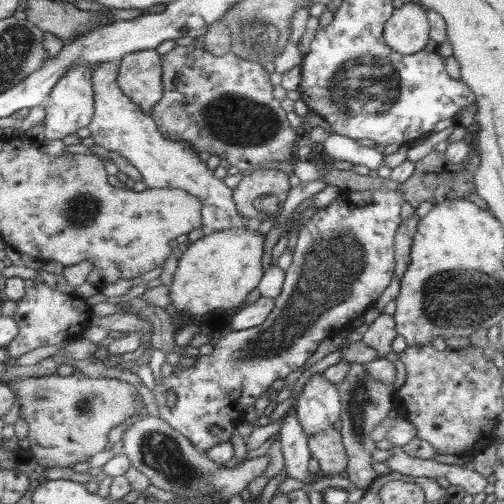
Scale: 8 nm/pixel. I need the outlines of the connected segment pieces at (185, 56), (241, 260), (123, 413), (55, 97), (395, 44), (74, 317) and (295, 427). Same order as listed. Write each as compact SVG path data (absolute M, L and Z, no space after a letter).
M191 44L188 46L176 45L170 52L161 55L161 67L164 94L162 98L156 102L156 106L150 110L149 114L153 117L158 132L161 132L166 140L182 140L184 144L190 144L190 148L192 148L194 152L209 152L210 156L219 156L230 162L231 166L235 166L241 172L248 170L249 166L258 166L258 164L262 164L262 162L292 162L297 159L295 153L299 148L297 143L300 136L296 133L296 130L292 128L288 119L286 119L286 111L280 106L280 101L274 98L269 73L260 63L238 58L234 52L226 53L224 56L214 56L214 54L210 54L210 52L204 50L201 45Z
M247 219L247 228L228 228L220 232L207 232L207 235L188 243L188 249L178 260L178 268L174 274L174 283L170 286L172 305L169 307L177 318L186 318L188 321L198 321L203 314L213 310L234 308L244 304L248 294L259 286L264 275L262 258L264 258L265 237L259 230L258 219Z
M76 368L69 376L16 377L4 382L18 398L20 404L19 416L22 416L29 426L27 436L34 460L44 468L73 467L77 462L88 462L91 456L105 450L109 446L108 433L114 426L123 424L134 414L144 412L144 404L138 387L126 381L114 378L90 378Z
M88 64L74 66L72 70L68 70L56 82L56 86L52 88L52 92L50 92L49 97L43 104L44 112L46 112L46 117L43 121L45 138L62 140L66 136L76 135L80 128L89 126L94 114L93 70L94 67L90 67Z
M414 1L393 9L384 23L383 37L394 51L412 56L428 44L429 30L425 9Z
M36 283L33 288L27 288L24 296L17 300L17 304L11 317L18 323L19 336L4 348L8 359L3 368L18 366L16 360L36 348L60 345L66 341L74 342L77 337L82 339L83 333L90 327L90 314L93 314L85 299L75 294L53 290L44 283Z
M295 410L286 413L282 418L280 432L280 448L284 456L284 466L287 476L308 485L311 483L309 460L311 452L307 443L307 436L296 418Z

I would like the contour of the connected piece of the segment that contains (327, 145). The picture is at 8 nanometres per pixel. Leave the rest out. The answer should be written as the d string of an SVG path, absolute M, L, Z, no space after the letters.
M338 133L329 134L323 142L323 150L334 160L350 164L363 164L372 170L384 165L384 155L374 147L361 145L358 141Z

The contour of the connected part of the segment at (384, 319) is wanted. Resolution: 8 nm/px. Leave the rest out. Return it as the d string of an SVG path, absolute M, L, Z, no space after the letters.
M383 312L374 322L362 329L362 334L361 342L374 348L379 353L378 358L386 358L386 355L392 351L392 341L398 336L392 315Z

